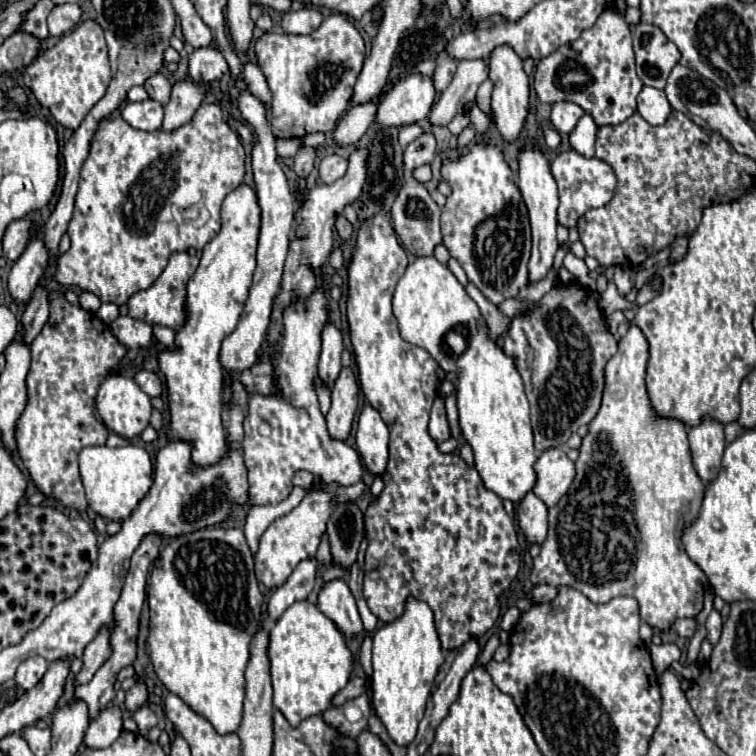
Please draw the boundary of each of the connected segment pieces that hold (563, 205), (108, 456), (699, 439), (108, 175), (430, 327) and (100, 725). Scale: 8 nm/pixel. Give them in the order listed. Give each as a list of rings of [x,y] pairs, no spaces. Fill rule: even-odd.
[[[574,149],[556,155],[556,159],[552,161],[552,175],[554,175],[556,183],[558,183],[558,193],[560,193],[558,223],[562,227],[566,227],[566,229],[574,229],[578,219],[586,211],[606,205],[612,199],[614,189],[616,189],[616,175],[614,175],[610,165],[606,165],[604,161],[600,161],[596,157],[584,159]]]
[[[106,445],[84,447],[78,459],[80,459],[78,461],[80,475],[82,475],[90,509],[110,521],[124,521],[126,517],[130,517],[130,513],[146,497],[146,493],[150,491],[150,485],[154,483],[150,455],[136,445],[114,447],[114,449]]]
[[[704,417],[704,421],[688,431],[692,463],[704,485],[712,483],[722,467],[722,449],[726,449],[724,425]]]
[[[204,103],[198,107],[196,115],[192,117],[192,121],[188,121],[186,125],[174,129],[174,131],[164,131],[164,129],[156,129],[156,131],[140,131],[130,127],[122,117],[106,117],[98,123],[98,129],[90,141],[90,153],[82,165],[82,173],[80,173],[80,187],[76,193],[76,207],[74,207],[74,215],[72,221],[68,225],[68,235],[72,241],[72,247],[68,253],[60,255],[58,259],[58,267],[54,273],[54,279],[64,285],[64,287],[80,287],[82,291],[90,291],[94,295],[98,295],[102,299],[102,303],[116,303],[116,305],[124,305],[134,293],[148,289],[166,269],[168,259],[172,253],[176,251],[188,251],[188,249],[202,249],[210,239],[214,239],[220,231],[220,205],[224,201],[224,197],[236,189],[242,179],[244,179],[244,149],[242,143],[238,139],[238,135],[228,127],[228,123],[224,121],[224,113],[220,109],[220,105],[216,103]]]
[[[418,257],[408,265],[396,285],[394,317],[398,319],[402,339],[424,347],[438,363],[456,363],[460,375],[456,383],[460,429],[474,451],[476,471],[480,473],[484,487],[498,497],[512,503],[522,501],[536,485],[534,463],[538,459],[534,451],[528,399],[514,361],[488,339],[488,329],[478,305],[468,297],[446,265],[438,263],[436,257]],[[450,331],[464,337],[466,351],[462,355],[456,355],[448,347],[446,333]]]
[[[118,705],[106,707],[96,721],[90,723],[90,727],[86,729],[84,735],[84,743],[86,747],[96,747],[96,749],[104,749],[108,745],[112,745],[120,733],[122,733],[122,715],[124,711]]]

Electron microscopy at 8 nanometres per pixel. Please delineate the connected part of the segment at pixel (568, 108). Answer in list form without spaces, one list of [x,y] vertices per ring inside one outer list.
[[[562,101],[558,105],[552,105],[550,121],[552,121],[552,125],[554,125],[554,129],[558,133],[566,133],[568,135],[568,133],[574,131],[574,127],[576,127],[576,123],[578,123],[578,119],[582,115],[584,115],[584,111],[578,105]]]

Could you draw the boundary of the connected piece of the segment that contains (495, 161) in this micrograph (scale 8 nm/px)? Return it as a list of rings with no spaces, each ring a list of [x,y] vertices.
[[[476,145],[470,153],[460,155],[454,161],[446,161],[442,167],[442,175],[452,187],[452,195],[442,207],[444,247],[462,265],[468,275],[468,281],[476,285],[488,301],[498,305],[504,299],[516,297],[518,289],[528,283],[526,265],[530,259],[530,223],[514,175],[502,159],[502,151],[492,145]]]

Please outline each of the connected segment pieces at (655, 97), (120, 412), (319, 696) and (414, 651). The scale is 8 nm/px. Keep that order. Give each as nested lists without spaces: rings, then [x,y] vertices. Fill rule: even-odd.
[[[644,87],[638,95],[638,113],[650,123],[650,125],[664,125],[672,107],[666,101],[664,91],[654,87]]]
[[[108,375],[102,381],[102,385],[98,387],[96,411],[110,431],[114,431],[126,439],[132,439],[132,437],[142,435],[142,431],[148,427],[152,403],[150,403],[150,397],[136,385],[134,379],[128,379],[124,375]]]
[[[298,601],[274,623],[268,643],[270,675],[274,687],[274,707],[292,727],[312,715],[322,715],[334,695],[348,683],[352,653],[338,627],[310,601]]]
[[[408,599],[406,601],[406,611],[400,619],[380,627],[374,633],[374,649],[372,649],[372,667],[374,667],[374,675],[372,675],[372,707],[376,717],[384,723],[384,727],[388,729],[388,735],[392,737],[392,741],[400,747],[408,747],[410,741],[414,741],[416,731],[418,731],[418,723],[424,717],[426,711],[426,701],[434,683],[434,677],[438,673],[438,667],[444,663],[444,653],[440,649],[440,639],[438,633],[434,629],[434,615],[432,609],[424,603],[424,601],[416,601],[416,599]]]

